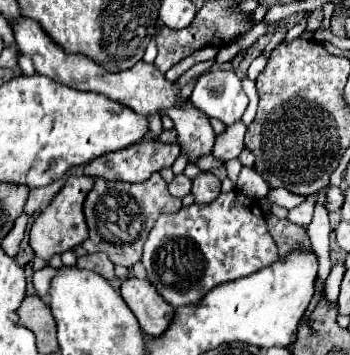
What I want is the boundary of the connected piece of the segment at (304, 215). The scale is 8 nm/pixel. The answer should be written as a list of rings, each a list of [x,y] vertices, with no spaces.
[[[309,196],[307,202],[303,202],[301,206],[289,210],[289,220],[297,226],[309,226],[309,220],[313,218],[313,206],[315,206],[315,196]]]

